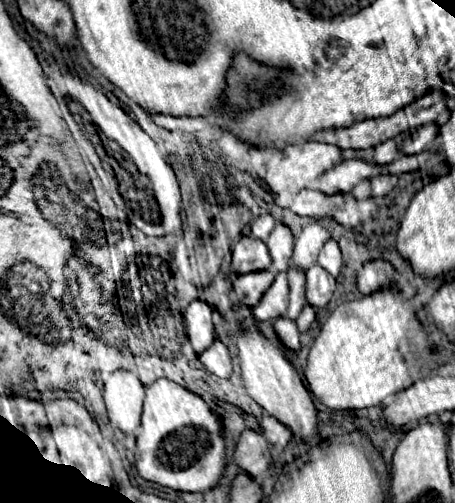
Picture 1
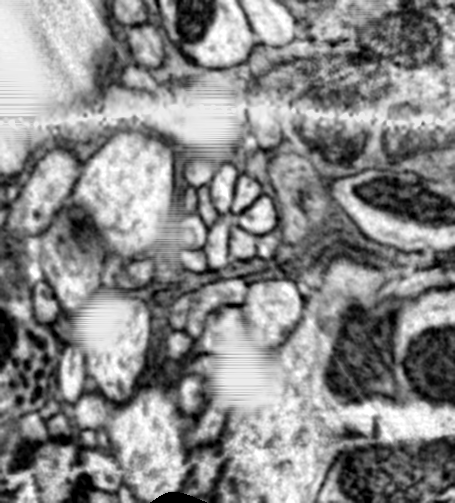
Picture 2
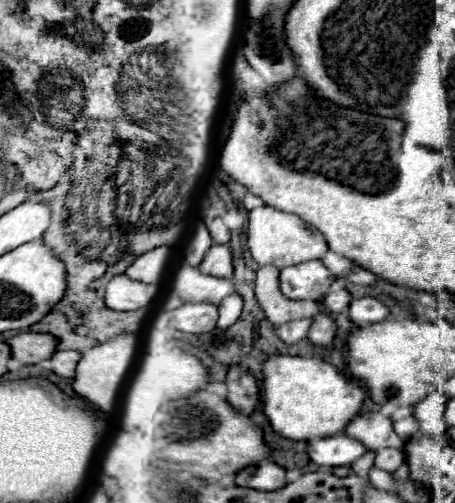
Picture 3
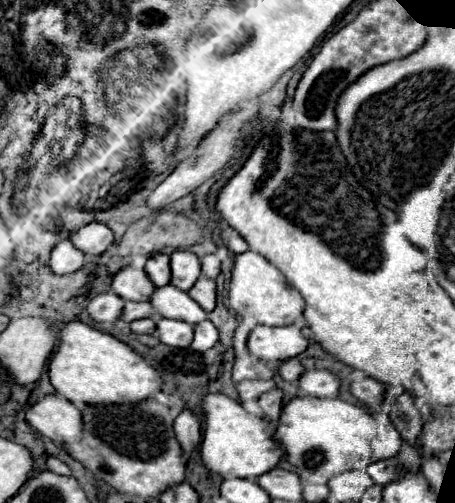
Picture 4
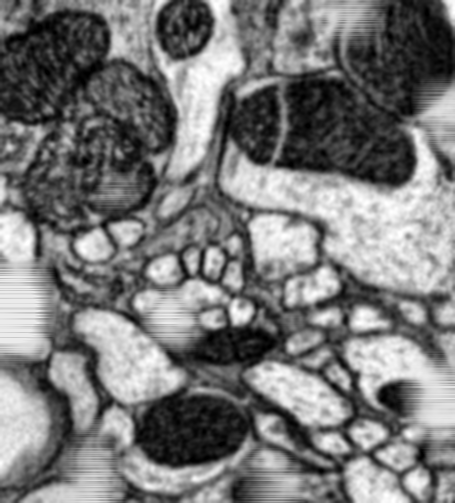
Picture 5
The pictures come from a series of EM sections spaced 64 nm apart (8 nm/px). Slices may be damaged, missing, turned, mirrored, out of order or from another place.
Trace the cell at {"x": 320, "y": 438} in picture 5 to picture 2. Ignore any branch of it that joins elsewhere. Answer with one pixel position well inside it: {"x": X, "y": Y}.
{"x": 71, "y": 374}

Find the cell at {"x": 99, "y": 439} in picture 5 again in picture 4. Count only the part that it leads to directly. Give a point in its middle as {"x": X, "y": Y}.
{"x": 54, "y": 417}

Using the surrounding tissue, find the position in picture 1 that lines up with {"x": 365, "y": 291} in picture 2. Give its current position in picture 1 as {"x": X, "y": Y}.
{"x": 207, "y": 137}

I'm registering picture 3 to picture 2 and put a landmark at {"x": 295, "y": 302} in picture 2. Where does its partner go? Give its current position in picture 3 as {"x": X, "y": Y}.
{"x": 278, "y": 214}

